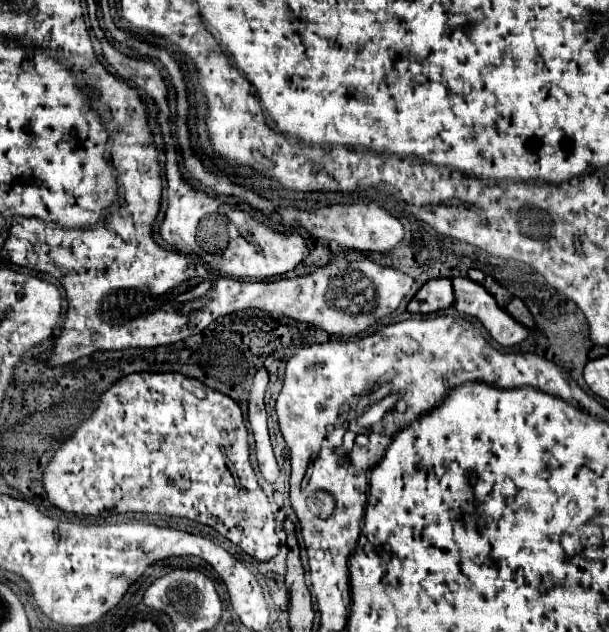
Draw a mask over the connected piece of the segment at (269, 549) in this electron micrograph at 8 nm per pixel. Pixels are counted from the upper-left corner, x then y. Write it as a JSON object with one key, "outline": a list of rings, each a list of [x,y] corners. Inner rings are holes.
{"outline":[[[132,373],[114,381],[100,395],[90,419],[86,419],[48,461],[42,487],[50,505],[64,513],[98,515],[102,509],[112,509],[118,513],[186,517],[212,527],[256,561],[270,561],[280,549],[268,497],[258,485],[250,465],[248,432],[238,403],[182,373]],[[228,461],[234,473],[226,465]]]}

